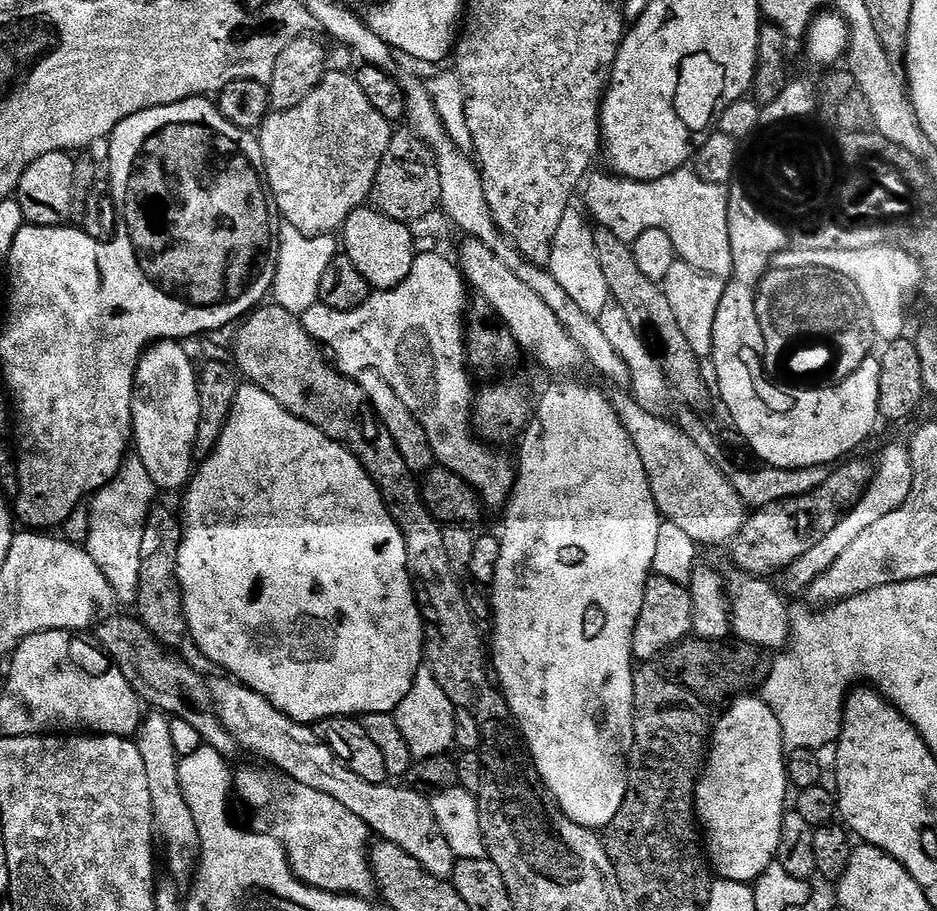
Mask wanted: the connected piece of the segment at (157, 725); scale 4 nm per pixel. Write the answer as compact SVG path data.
M152 710L143 717L139 732L134 739L146 765L146 782L150 782L150 802L155 831L168 847L167 875L181 886L191 885L200 863L200 835L194 823L194 814L186 806L186 794L182 794L182 782L178 778L182 757L174 750L170 734L172 720L159 710Z

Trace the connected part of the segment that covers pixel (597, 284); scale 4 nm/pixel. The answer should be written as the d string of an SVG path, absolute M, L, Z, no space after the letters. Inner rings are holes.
M569 208L564 212L563 220L555 235L548 269L566 294L573 298L578 308L587 316L597 318L611 301L611 296L609 287L606 286L606 278L603 277L602 268L598 265L593 229L585 221L587 222L585 215L582 212L580 214L575 208Z

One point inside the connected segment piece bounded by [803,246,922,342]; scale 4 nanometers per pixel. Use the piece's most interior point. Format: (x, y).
(893, 273)

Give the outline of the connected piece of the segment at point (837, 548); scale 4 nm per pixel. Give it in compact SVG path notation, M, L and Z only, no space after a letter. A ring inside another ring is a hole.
M903 443L886 445L884 453L880 456L880 464L878 460L875 465L872 481L859 502L851 508L847 516L840 519L834 530L830 530L830 534L826 534L826 538L822 538L822 542L818 542L818 546L811 548L806 555L798 558L798 562L794 562L791 568L787 569L786 576L792 579L793 586L800 590L807 589L808 585L815 582L822 574L826 574L826 570L830 570L830 566L834 566L834 562L842 558L842 553L850 550L850 546L854 546L854 541L865 530L875 526L880 519L886 518L886 514L894 514L894 510L898 510L898 506L906 502L911 485L912 459L907 447Z

